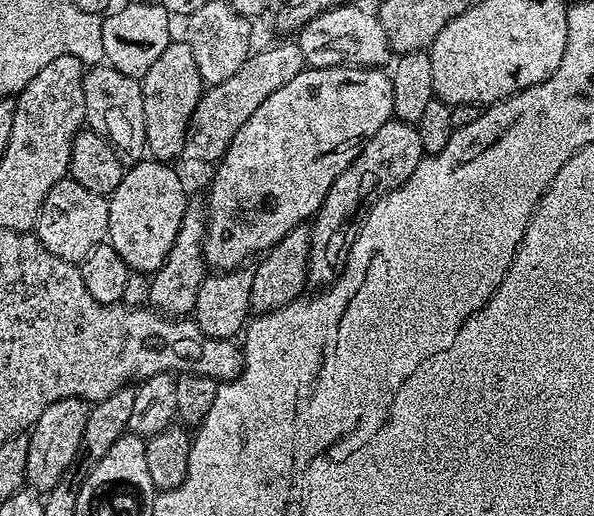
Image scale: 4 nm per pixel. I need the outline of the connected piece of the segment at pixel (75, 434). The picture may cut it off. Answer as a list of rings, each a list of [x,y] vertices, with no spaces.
[[[79,397],[56,400],[40,415],[29,430],[28,457],[25,460],[27,486],[38,493],[50,492],[60,481],[60,476],[71,466],[83,438],[85,424],[90,414],[89,402]]]

